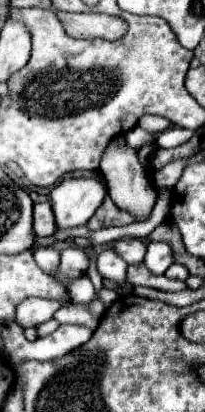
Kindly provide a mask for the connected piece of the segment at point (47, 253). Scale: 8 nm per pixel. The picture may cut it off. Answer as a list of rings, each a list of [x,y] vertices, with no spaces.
[[[40,247],[34,251],[34,261],[44,273],[52,273],[60,263],[60,253],[54,247]]]

